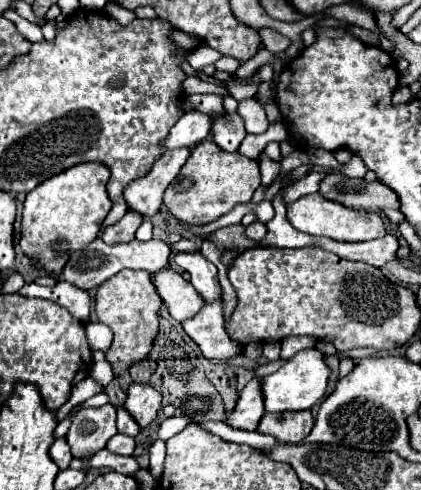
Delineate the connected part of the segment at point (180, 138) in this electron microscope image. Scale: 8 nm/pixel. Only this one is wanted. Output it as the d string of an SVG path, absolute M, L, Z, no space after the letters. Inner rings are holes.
M186 112L172 126L170 134L164 138L164 150L176 148L196 148L202 140L206 140L210 132L210 118L204 112Z

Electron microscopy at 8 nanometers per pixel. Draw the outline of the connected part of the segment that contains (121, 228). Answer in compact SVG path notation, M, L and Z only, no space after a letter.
M126 212L126 216L116 222L114 226L106 228L102 234L102 240L106 244L126 244L128 240L134 240L134 232L136 228L142 224L142 216L136 212Z

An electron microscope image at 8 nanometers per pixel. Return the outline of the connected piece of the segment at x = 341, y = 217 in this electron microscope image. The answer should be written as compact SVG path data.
M320 192L302 196L296 202L288 204L286 208L288 208L290 224L296 230L312 234L312 236L326 236L326 238L340 240L340 242L366 242L366 240L382 238L388 234L388 230L382 222L382 216L378 212L360 212L354 208L346 208L342 204L326 200L324 196L320 196Z

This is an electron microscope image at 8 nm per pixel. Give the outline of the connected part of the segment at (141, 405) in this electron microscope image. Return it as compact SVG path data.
M132 382L128 392L126 392L126 410L136 418L136 422L146 428L150 426L150 422L156 418L156 412L160 408L160 392L156 392L150 384L140 384L140 382Z

